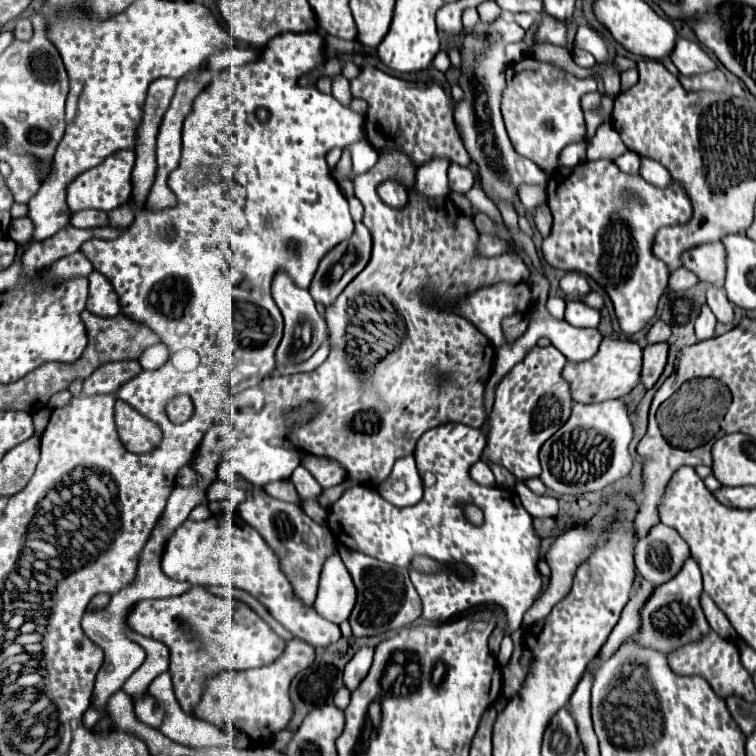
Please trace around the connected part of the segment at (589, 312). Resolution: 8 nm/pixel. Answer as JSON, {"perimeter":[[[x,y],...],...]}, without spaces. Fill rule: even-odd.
{"perimeter":[[[567,301],[565,319],[575,327],[597,327],[599,325],[599,311],[585,305],[583,301]]]}

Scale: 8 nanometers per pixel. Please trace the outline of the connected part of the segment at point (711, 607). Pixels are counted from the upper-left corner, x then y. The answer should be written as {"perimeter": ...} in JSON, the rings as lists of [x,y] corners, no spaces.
{"perimeter":[[[703,591],[701,593],[701,607],[703,607],[703,613],[705,613],[705,617],[707,617],[707,623],[709,623],[709,627],[715,631],[715,633],[719,633],[723,639],[735,639],[735,629],[731,627],[731,623],[727,621],[727,617],[725,617],[725,613],[711,601],[711,597]]]}

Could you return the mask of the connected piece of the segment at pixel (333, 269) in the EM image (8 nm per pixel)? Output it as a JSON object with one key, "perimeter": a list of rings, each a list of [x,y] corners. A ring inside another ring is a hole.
{"perimeter":[[[355,223],[353,237],[333,247],[319,263],[309,287],[313,299],[327,307],[363,271],[363,267],[369,263],[369,257],[371,233],[363,223]]]}

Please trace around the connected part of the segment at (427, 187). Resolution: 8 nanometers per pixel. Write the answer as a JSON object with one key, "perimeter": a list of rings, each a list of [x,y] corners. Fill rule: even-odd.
{"perimeter":[[[435,157],[417,169],[417,183],[415,191],[425,197],[445,197],[449,195],[449,181],[447,181],[447,169],[449,169],[449,159],[445,157]]]}

